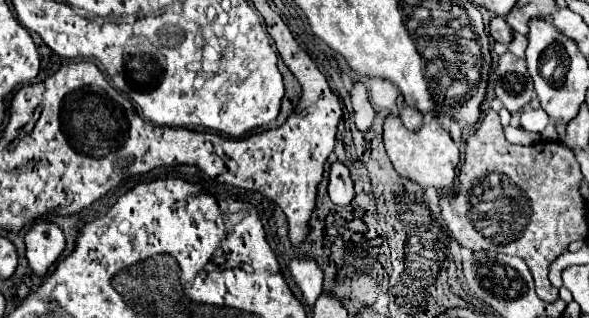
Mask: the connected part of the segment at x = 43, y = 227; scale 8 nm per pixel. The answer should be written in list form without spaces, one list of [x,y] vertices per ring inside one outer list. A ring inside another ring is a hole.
[[[39,221],[31,231],[25,235],[27,245],[27,261],[35,275],[47,275],[49,267],[59,259],[65,249],[63,231],[47,221]]]

